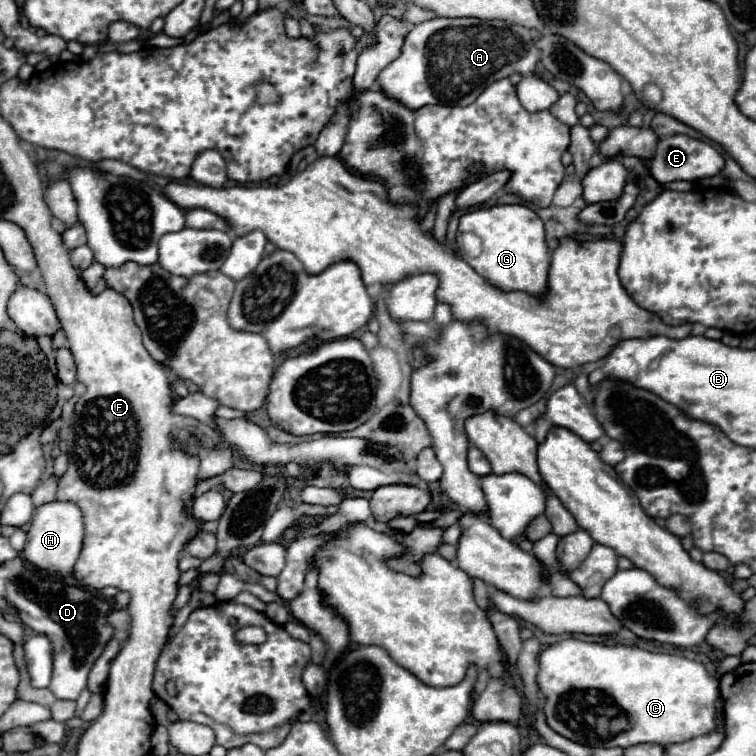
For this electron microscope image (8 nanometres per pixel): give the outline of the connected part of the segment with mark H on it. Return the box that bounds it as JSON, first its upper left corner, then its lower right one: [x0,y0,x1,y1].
[22,501,84,577]

